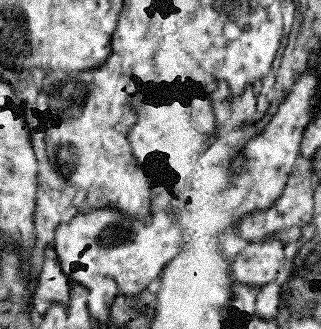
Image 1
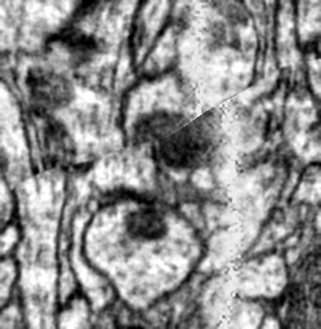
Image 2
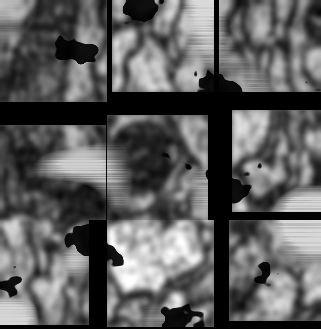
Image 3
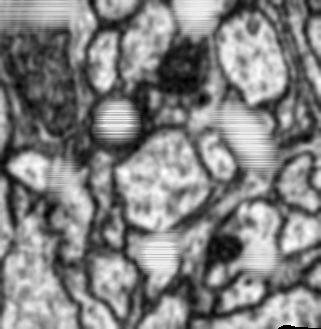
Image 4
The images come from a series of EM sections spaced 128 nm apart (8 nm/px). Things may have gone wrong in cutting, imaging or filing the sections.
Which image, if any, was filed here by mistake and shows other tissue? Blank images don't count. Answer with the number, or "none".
none

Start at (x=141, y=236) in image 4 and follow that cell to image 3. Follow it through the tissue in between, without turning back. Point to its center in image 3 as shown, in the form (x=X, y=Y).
(x=134, y=308)

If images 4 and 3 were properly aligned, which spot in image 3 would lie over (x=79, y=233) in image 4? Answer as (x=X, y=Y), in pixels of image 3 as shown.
(x=52, y=285)

